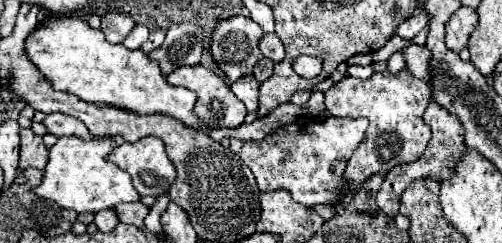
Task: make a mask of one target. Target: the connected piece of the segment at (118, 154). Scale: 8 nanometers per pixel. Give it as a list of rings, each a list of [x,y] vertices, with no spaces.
[[[154,136],[118,146],[108,160],[132,176],[140,196],[168,196],[168,188],[176,180],[176,168],[166,156],[164,142]]]

